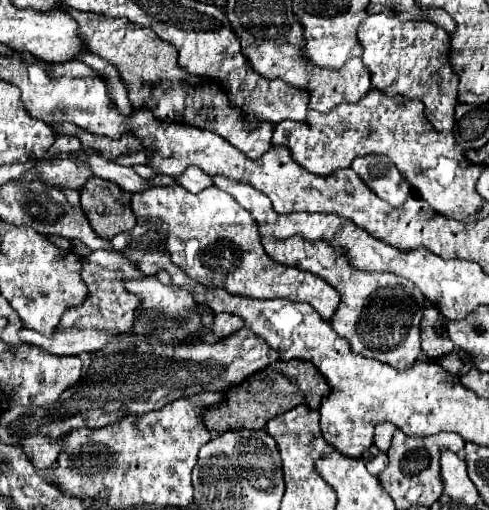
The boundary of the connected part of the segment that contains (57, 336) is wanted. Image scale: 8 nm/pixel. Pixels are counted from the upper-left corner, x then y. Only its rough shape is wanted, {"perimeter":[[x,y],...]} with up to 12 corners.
{"perimeter":[[123,253],[83,259],[85,301],[53,337],[19,339],[53,355],[101,349],[127,333],[141,303],[123,277],[143,273]]}

